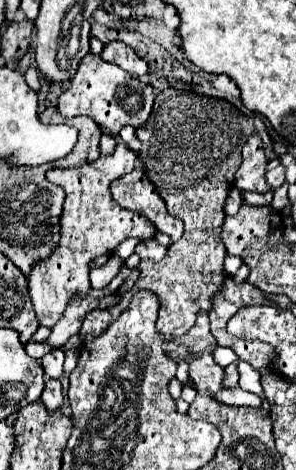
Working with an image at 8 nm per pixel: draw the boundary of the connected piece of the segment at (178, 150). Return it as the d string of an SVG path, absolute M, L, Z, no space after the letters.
M173 87L161 91L155 97L155 105L153 105L149 121L137 129L137 139L141 141L139 161L141 161L145 175L149 177L149 181L155 185L157 193L165 201L169 215L179 217L185 223L185 235L177 243L169 245L169 251L163 261L159 261L159 263L141 261L139 263L139 279L135 281L129 295L123 295L117 305L113 305L109 309L93 309L91 313L87 313L83 327L81 327L83 341L89 341L93 335L99 335L101 331L105 331L105 327L111 323L111 319L113 317L117 319L117 315L129 305L131 295L139 289L149 289L159 295L161 311L159 311L159 319L157 319L157 331L163 335L171 335L171 337L185 335L195 325L197 313L201 309L209 311L213 307L213 297L217 291L223 289L223 283L225 283L223 259L227 253L225 253L225 245L221 243L221 237L219 237L221 225L225 219L223 207L225 207L229 191L235 183L235 173L241 165L241 147L247 143L247 139L251 135L259 135L263 141L267 141L267 145L265 145L267 159L277 157L271 147L269 133L265 129L257 129L255 121L251 117L243 115L233 103L229 103L225 99L197 95L191 91L179 91Z

